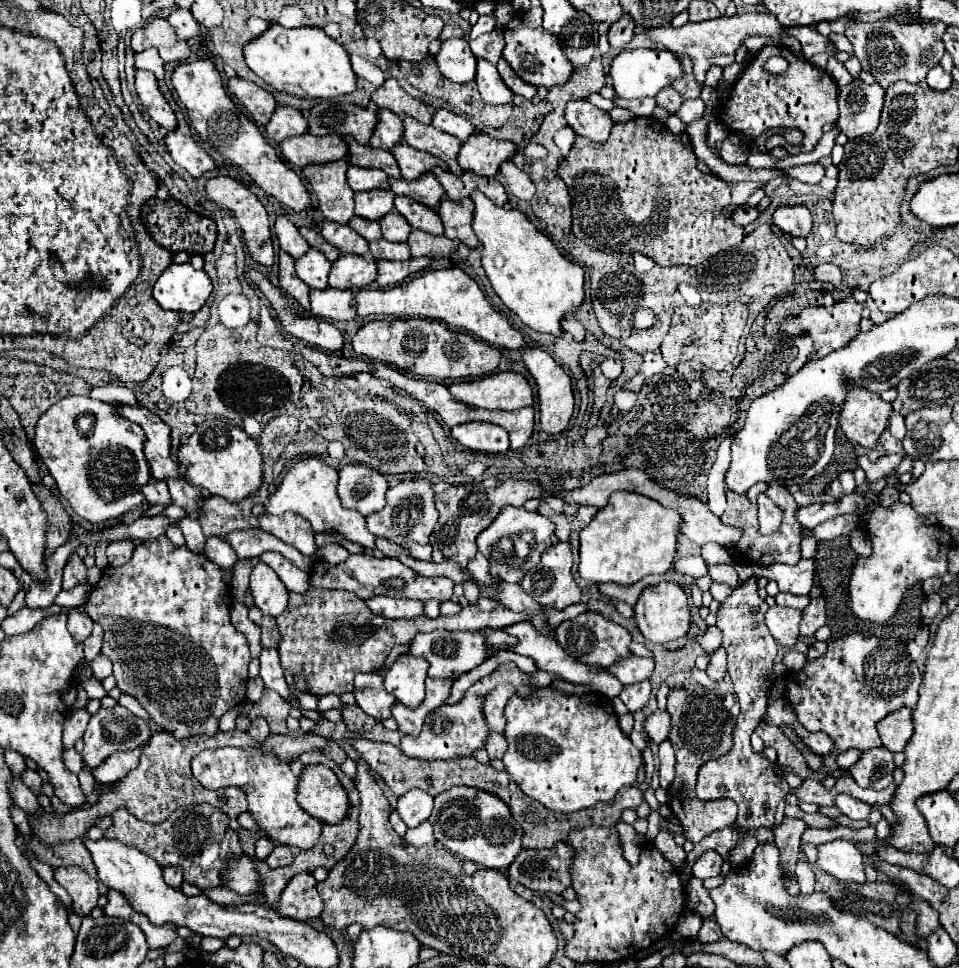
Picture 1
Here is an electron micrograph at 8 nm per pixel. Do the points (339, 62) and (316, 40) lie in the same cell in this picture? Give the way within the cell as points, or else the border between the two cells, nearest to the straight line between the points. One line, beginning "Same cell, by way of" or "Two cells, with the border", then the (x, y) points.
Same cell, by way of (321, 58)

